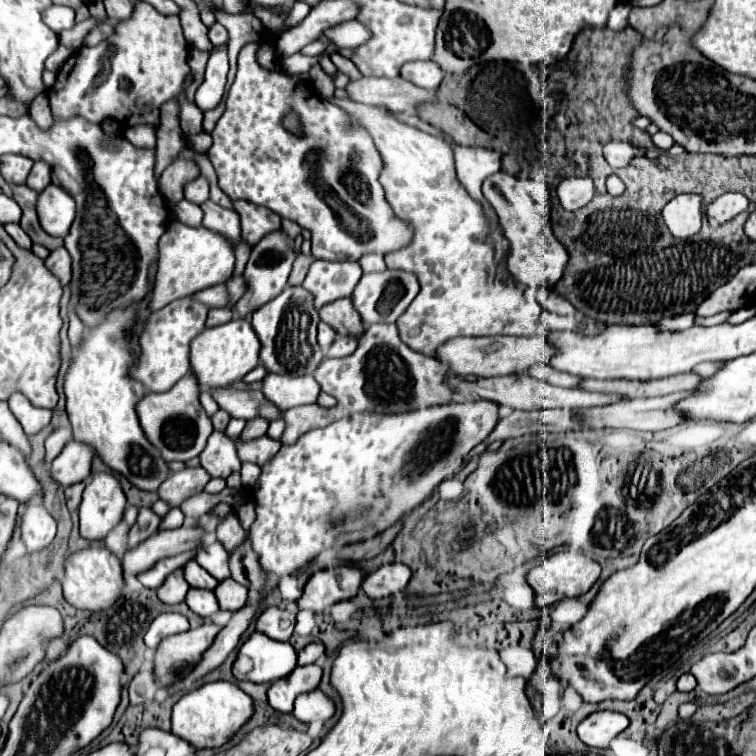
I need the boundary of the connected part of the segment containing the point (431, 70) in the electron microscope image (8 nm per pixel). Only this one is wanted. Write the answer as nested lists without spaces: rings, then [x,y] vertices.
[[[412,61],[406,63],[400,71],[400,75],[404,79],[408,79],[410,83],[424,87],[424,89],[438,89],[442,79],[444,79],[444,71],[434,63],[434,61]]]

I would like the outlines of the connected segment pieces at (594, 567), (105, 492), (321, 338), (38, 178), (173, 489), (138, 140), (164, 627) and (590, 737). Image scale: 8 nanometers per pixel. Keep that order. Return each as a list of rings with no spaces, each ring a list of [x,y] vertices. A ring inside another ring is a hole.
[[[558,551],[554,555],[544,557],[534,569],[530,569],[530,573],[526,575],[526,581],[536,593],[536,605],[540,609],[546,609],[560,599],[584,595],[598,581],[598,577],[600,577],[600,565],[594,559],[578,551]]]
[[[92,473],[80,503],[80,535],[100,541],[114,529],[124,513],[126,495],[112,473]]]
[[[320,321],[318,323],[318,343],[320,343],[320,347],[330,347],[330,343],[334,339],[336,339],[336,331],[328,323]]]
[[[36,161],[32,171],[30,171],[30,175],[28,175],[28,179],[26,179],[26,185],[40,193],[40,191],[44,191],[46,185],[50,185],[50,181],[52,181],[50,175],[52,175],[50,165],[44,163],[44,161]]]
[[[182,469],[178,473],[170,473],[168,479],[158,487],[158,495],[168,501],[172,507],[178,507],[186,497],[192,497],[194,493],[200,493],[204,485],[210,481],[210,475],[202,469]]]
[[[152,125],[126,127],[124,137],[136,147],[156,147],[156,129]]]
[[[162,613],[152,621],[150,629],[144,635],[144,643],[150,649],[156,649],[162,639],[166,639],[170,635],[176,635],[176,633],[184,633],[188,629],[190,629],[190,623],[184,615],[180,615],[180,613]]]
[[[596,711],[578,725],[578,737],[590,747],[608,747],[608,743],[628,727],[628,717],[614,711]]]

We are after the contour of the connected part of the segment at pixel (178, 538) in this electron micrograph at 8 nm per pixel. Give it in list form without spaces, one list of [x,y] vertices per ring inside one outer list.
[[[180,527],[172,531],[154,533],[152,537],[142,541],[138,547],[128,549],[124,553],[122,557],[124,577],[144,573],[146,569],[154,567],[154,563],[158,563],[160,559],[194,549],[200,543],[202,535],[204,531],[200,527]]]

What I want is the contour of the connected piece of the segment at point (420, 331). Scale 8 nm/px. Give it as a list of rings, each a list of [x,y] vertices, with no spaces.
[[[336,97],[330,101],[340,105],[356,123],[360,121],[372,133],[384,163],[378,181],[384,187],[386,201],[414,231],[406,247],[384,257],[390,269],[412,271],[420,281],[420,293],[396,321],[400,339],[410,349],[434,357],[438,343],[452,337],[535,336],[532,323],[536,321],[540,327],[538,335],[543,335],[543,325],[539,324],[545,314],[542,304],[546,291],[553,288],[522,284],[526,288],[522,291],[514,285],[512,277],[500,281],[494,275],[500,265],[498,249],[488,243],[494,223],[486,217],[484,207],[472,199],[458,181],[452,145],[444,137],[392,119],[378,107]]]

